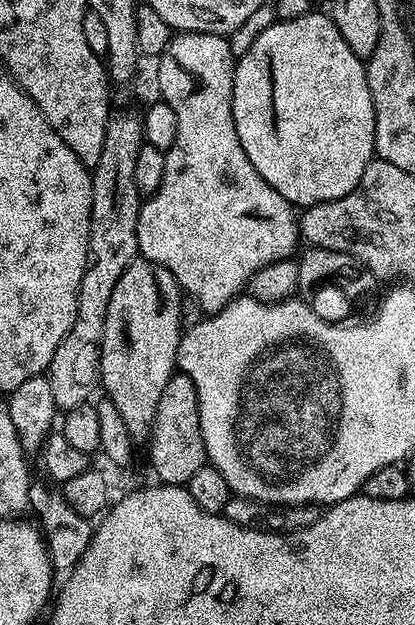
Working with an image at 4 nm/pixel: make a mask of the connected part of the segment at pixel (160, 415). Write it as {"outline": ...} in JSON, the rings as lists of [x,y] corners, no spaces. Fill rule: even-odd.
{"outline":[[[179,372],[173,373],[166,388],[162,388],[158,410],[154,412],[152,432],[146,445],[148,458],[152,461],[152,470],[165,486],[184,486],[190,480],[190,476],[194,476],[194,472],[198,472],[198,468],[206,464],[198,412],[198,392],[190,376]]]}

